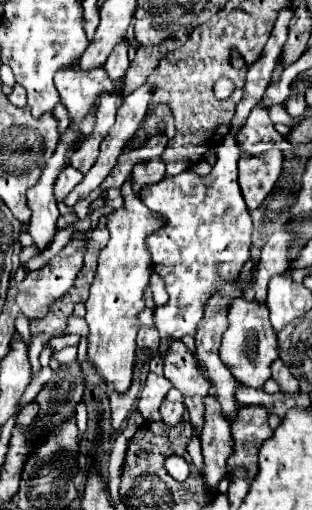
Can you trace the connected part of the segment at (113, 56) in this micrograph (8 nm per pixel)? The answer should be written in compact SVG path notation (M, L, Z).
M124 39L124 41L120 41L120 43L112 49L112 53L110 53L110 57L106 59L104 67L106 67L108 77L112 77L114 81L120 81L120 79L124 77L128 65L130 65L130 61L128 61L128 41Z

